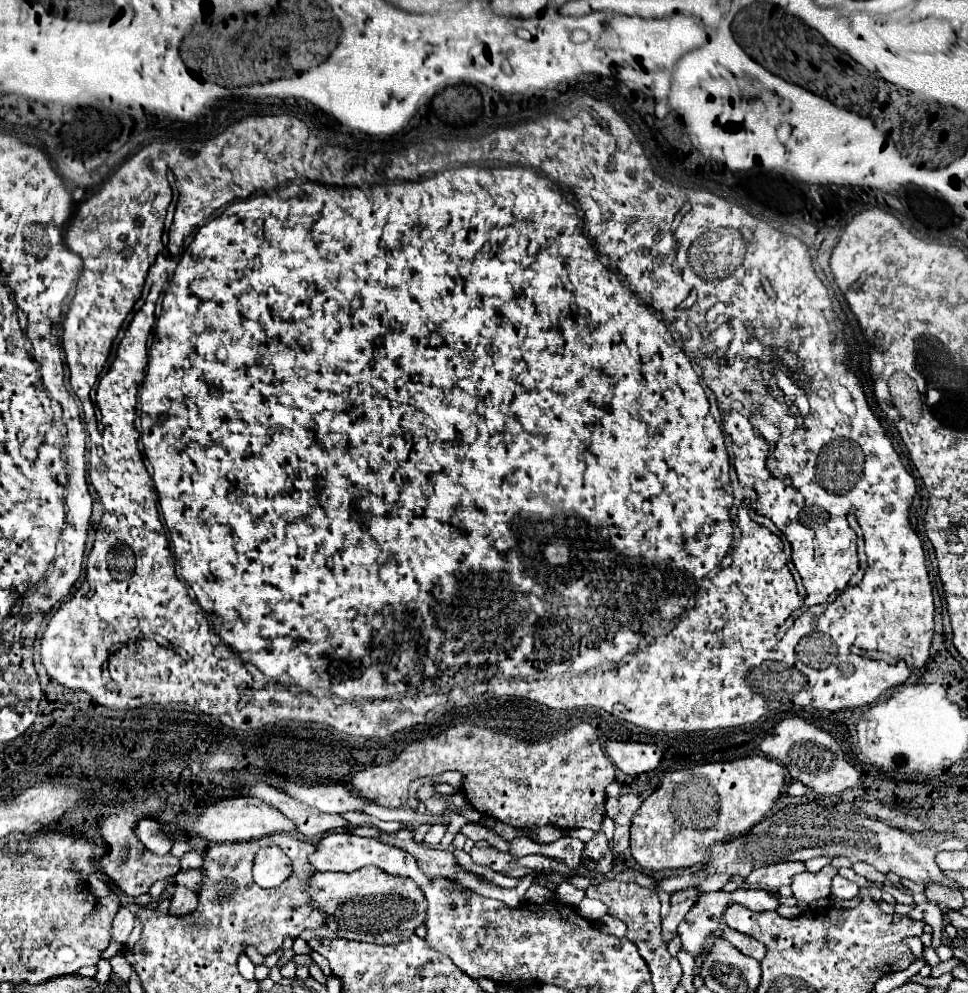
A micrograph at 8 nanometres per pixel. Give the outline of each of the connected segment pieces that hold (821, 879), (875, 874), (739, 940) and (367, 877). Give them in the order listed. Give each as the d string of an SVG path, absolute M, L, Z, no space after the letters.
M824 866L820 872L802 872L792 878L792 892L796 900L802 902L812 902L818 898L826 898L830 894L830 880L834 878L836 868L834 866Z
M856 862L852 864L852 870L859 876L864 876L864 878L870 880L870 882L882 883L886 879L885 874L882 874L882 872L879 872L872 865L865 862Z
M726 928L726 930L722 932L722 936L724 936L728 942L732 942L732 946L736 946L740 952L744 952L744 954L756 958L756 960L762 960L764 954L766 954L764 944L756 942L756 938L752 938L752 936L744 936L744 934L740 934L738 930Z
M364 866L356 872L316 872L308 880L308 896L312 908L324 910L326 926L336 938L398 944L414 934L414 928L424 924L426 898L410 878L398 878L382 872L376 866Z

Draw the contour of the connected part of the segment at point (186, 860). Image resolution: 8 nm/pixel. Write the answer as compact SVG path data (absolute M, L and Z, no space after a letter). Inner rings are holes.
M194 850L180 858L181 871L197 869L198 866L202 866L202 856L198 852L194 852Z

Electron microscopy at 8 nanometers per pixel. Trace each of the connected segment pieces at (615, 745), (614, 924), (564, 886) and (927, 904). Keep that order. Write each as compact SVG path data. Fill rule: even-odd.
M606 740L606 754L612 758L616 768L620 768L626 776L632 778L642 772L656 770L662 758L662 750L656 744L616 740Z
M604 916L598 920L600 924L600 930L608 932L608 934L614 934L614 936L626 936L626 924L614 916Z
M564 880L564 882L558 884L558 900L560 900L562 904L566 904L566 906L578 906L584 896L586 896L586 892L584 892L584 890L578 890L578 888L576 888L572 882L568 882L568 880Z
M925 901L920 909L916 911L918 917L910 917L914 920L923 921L932 927L933 948L936 949L941 944L943 925L943 913L939 905L930 901Z

